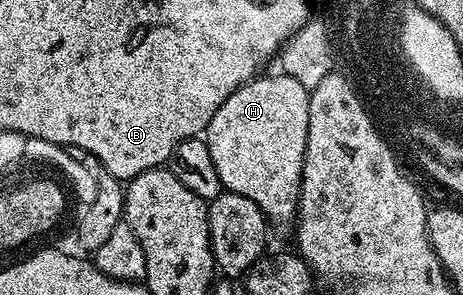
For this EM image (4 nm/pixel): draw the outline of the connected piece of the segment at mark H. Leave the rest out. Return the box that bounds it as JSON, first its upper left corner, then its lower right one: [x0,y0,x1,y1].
[206,73,310,224]

